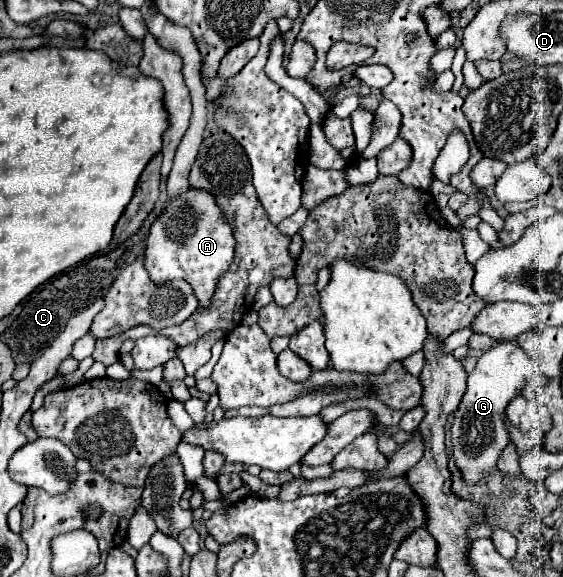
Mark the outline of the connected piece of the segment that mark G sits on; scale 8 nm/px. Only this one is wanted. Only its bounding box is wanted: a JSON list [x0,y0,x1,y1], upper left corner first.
[451,342,531,486]

